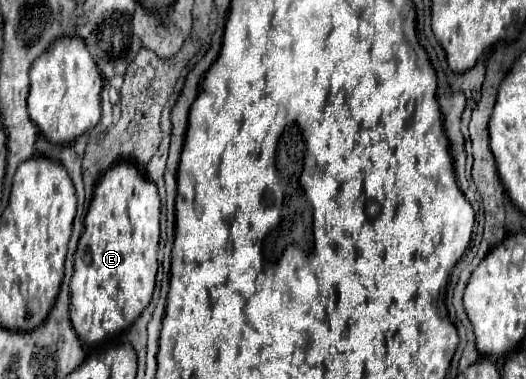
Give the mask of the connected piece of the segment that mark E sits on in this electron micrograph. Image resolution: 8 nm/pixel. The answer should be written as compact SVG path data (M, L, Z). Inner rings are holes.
M128 163L114 165L102 175L100 183L94 189L94 197L84 221L84 233L74 255L74 277L70 283L72 285L70 319L82 343L96 345L108 335L126 331L148 307L156 285L158 241L160 241L160 197L154 181L150 181L134 165Z

